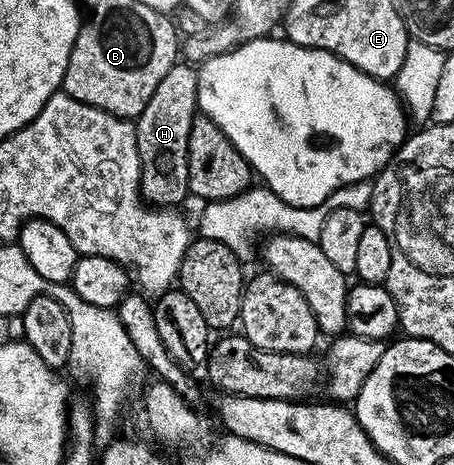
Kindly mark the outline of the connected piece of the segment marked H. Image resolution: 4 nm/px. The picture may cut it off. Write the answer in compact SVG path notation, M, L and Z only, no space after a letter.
M188 62L173 64L135 121L141 171L139 196L146 205L176 209L181 206L177 204L190 199L189 134L198 112L197 68Z

